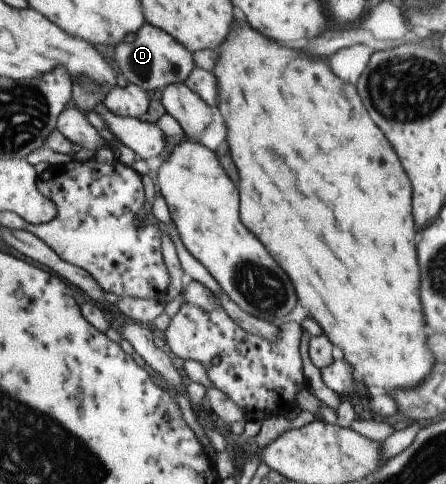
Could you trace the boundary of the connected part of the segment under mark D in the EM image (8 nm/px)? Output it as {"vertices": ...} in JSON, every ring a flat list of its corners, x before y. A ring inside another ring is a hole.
{"vertices":[[146,22,134,35,126,35,120,43,114,43,112,66,120,82,132,83,145,92,183,82,195,68,192,56,185,47,165,31]]}

